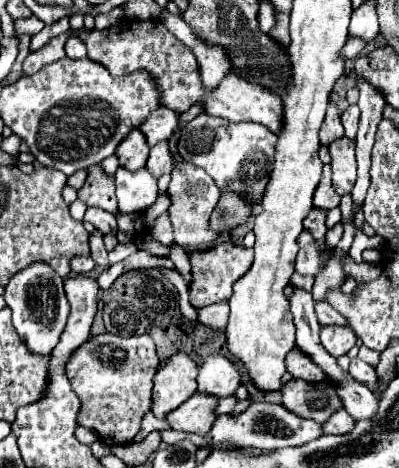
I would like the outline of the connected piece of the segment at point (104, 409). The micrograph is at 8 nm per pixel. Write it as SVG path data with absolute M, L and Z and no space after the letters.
M104 333L90 337L86 343L82 343L82 347L78 347L72 353L72 359L66 363L66 375L72 383L72 391L80 399L80 411L76 423L94 431L98 439L108 447L130 443L140 429L140 421L144 413L152 407L152 377L156 369L158 369L156 347L148 335L122 337L122 335Z

